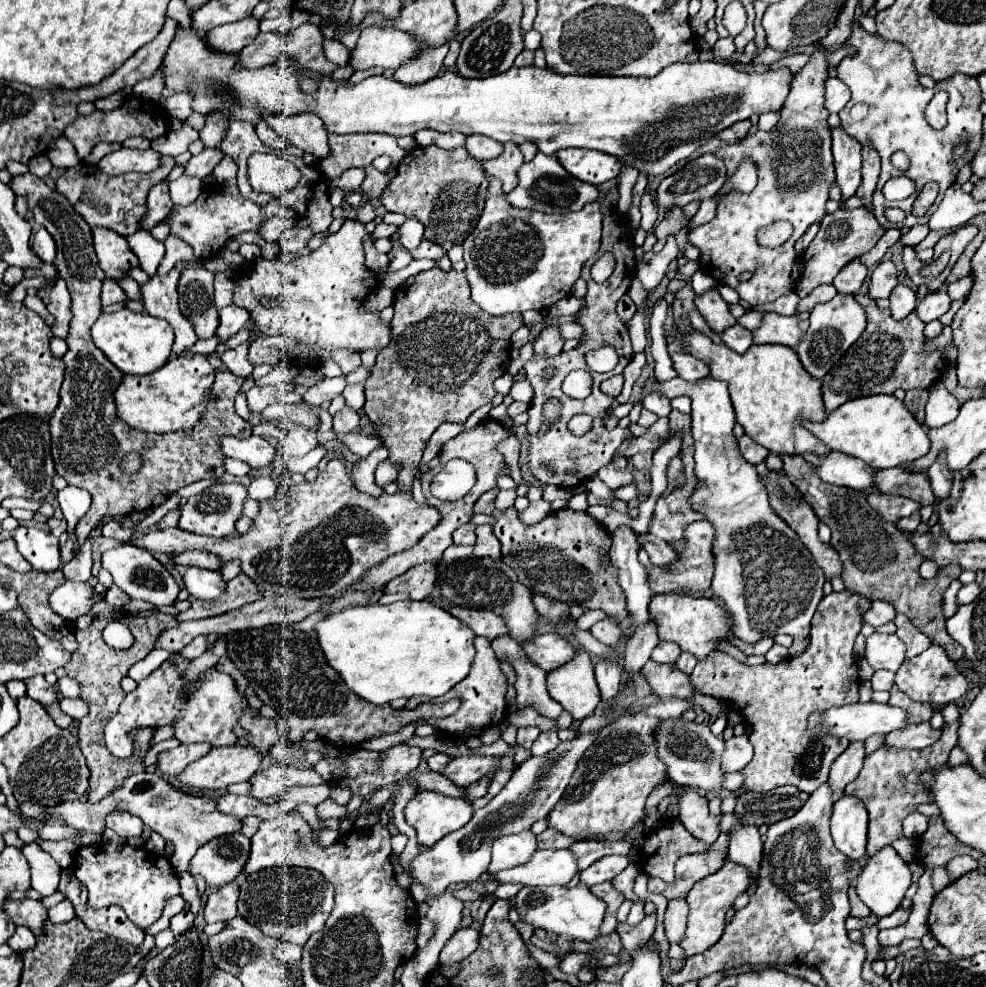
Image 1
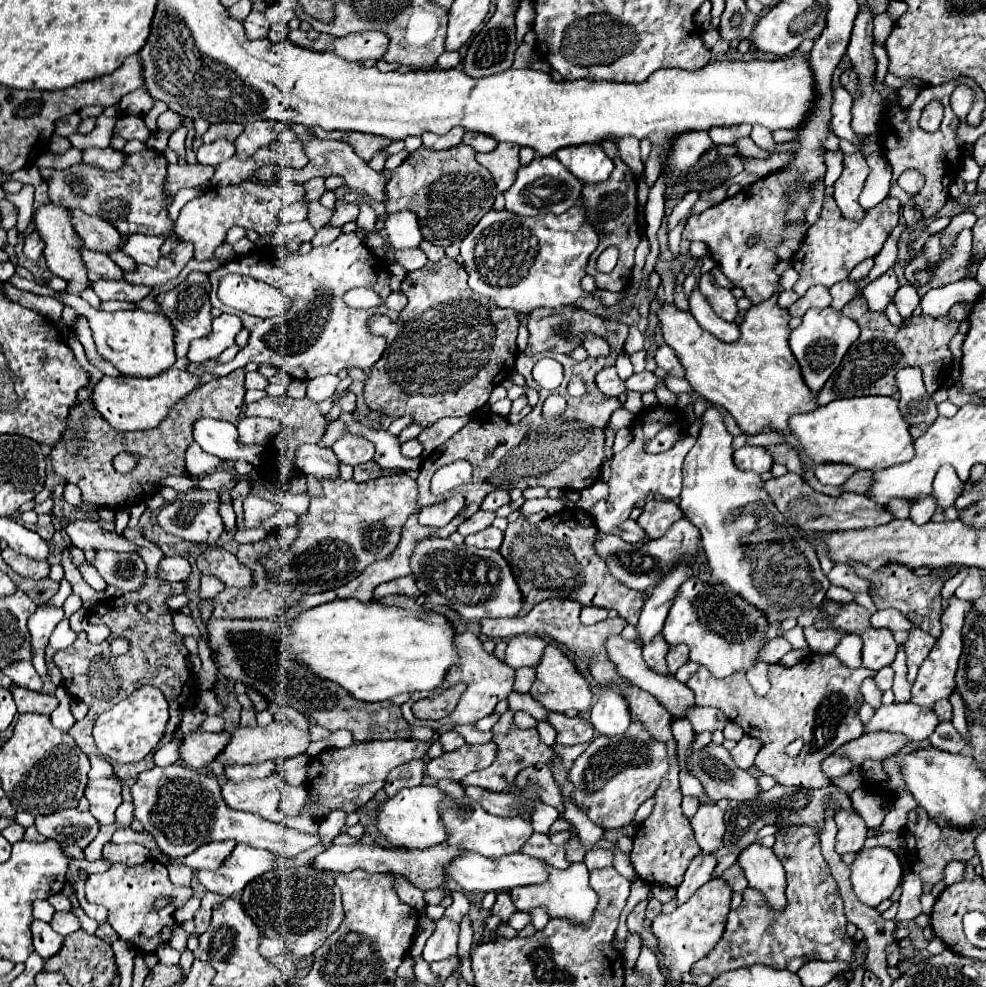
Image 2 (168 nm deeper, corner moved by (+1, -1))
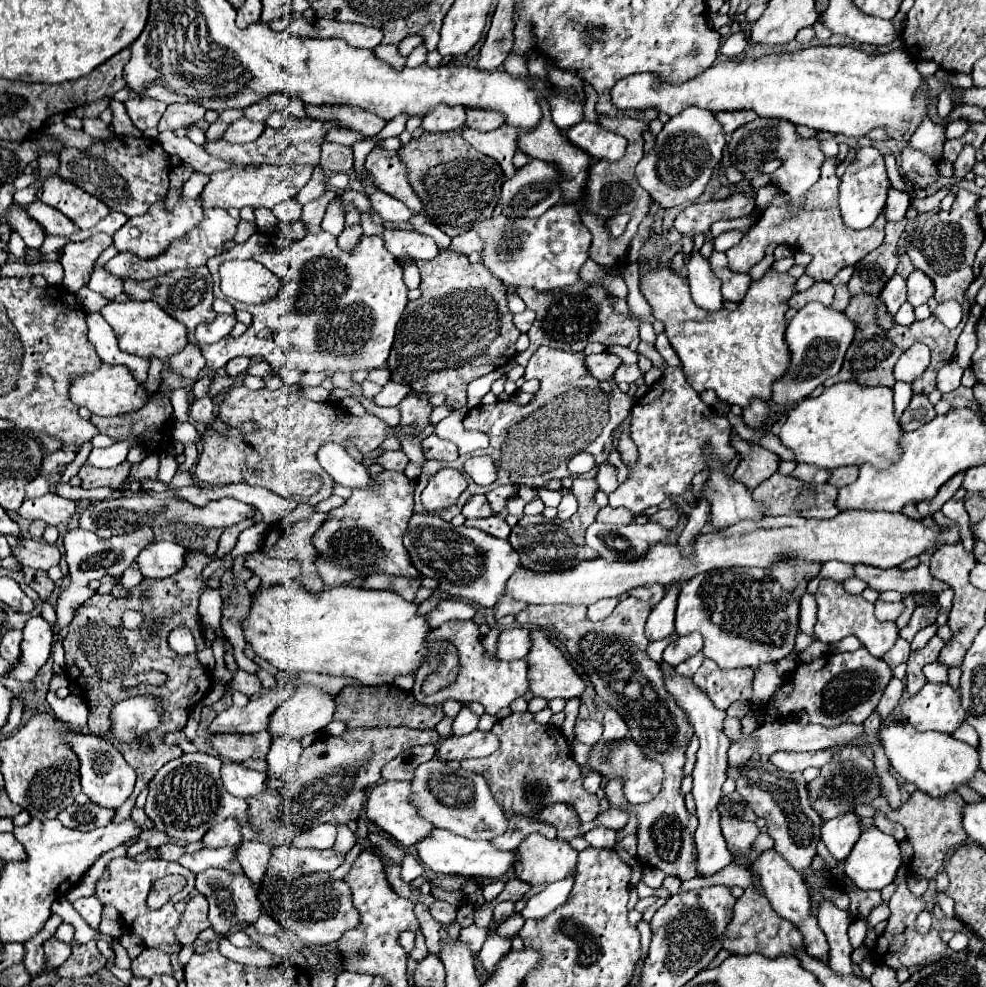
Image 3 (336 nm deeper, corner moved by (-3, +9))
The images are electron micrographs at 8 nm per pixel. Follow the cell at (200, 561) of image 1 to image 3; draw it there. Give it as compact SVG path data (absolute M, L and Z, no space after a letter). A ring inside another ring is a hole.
M255 551L249 555L249 559L245 561L245 567L253 571L253 575L261 577L263 583L277 583L277 581L287 581L287 579L295 579L295 565L291 561L283 561L283 559L271 559L267 555L263 555L261 551Z

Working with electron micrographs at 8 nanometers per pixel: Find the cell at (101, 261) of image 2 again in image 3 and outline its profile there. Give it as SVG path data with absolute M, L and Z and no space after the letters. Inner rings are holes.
M39 199L33 201L33 203L27 207L27 213L29 213L35 221L39 221L49 235L71 237L71 235L77 231L77 227L75 227L65 215L61 215L57 209L53 209L53 207L41 203Z

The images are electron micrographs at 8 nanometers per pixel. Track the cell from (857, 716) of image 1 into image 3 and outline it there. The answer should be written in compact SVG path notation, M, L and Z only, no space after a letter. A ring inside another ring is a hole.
M925 683L925 687L901 703L903 719L909 719L919 731L953 733L965 721L959 703L959 691L949 683Z

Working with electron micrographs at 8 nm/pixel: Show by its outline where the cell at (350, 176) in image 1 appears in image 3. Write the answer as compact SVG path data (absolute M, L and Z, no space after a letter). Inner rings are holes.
M324 142L321 145L321 167L331 173L349 173L353 168L354 157L352 147L339 143Z

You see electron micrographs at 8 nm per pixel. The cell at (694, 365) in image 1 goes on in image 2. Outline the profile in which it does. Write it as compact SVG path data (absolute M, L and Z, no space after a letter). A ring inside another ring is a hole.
M661 345L655 353L655 363L657 367L673 373L675 377L685 377L685 367L681 365L681 361L677 359L675 351L669 345Z

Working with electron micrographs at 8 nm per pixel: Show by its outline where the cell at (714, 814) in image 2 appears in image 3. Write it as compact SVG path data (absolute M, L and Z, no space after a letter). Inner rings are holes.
M723 817L721 829L723 829L723 835L727 839L729 851L733 855L745 855L751 861L757 859L759 853L753 849L753 843L759 835L759 827L755 823L745 823L745 821L739 821L733 817Z

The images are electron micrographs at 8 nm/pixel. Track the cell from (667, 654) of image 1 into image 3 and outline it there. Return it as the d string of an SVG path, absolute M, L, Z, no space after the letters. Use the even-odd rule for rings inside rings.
M691 633L687 637L675 637L663 651L663 661L677 667L685 659L699 653L701 649L703 649L703 637L699 633Z

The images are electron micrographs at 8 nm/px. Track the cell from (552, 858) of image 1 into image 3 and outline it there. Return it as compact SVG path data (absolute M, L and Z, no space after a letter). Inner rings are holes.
M433 829L425 839L421 839L417 845L419 859L425 867L429 867L433 873L451 873L451 875L465 875L465 877L477 877L477 879L493 879L503 877L515 863L513 851L497 851L489 841L471 841L465 837L459 837L455 833Z

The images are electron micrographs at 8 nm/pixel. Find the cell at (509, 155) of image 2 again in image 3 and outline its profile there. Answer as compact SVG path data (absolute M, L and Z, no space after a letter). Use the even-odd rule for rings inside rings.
M505 123L503 127L497 127L487 133L465 127L465 129L461 129L461 133L463 133L463 139L467 143L471 143L471 147L481 151L483 155L493 157L503 167L507 177L515 175L513 155L517 151L517 135L519 135L519 131L515 127L509 127Z

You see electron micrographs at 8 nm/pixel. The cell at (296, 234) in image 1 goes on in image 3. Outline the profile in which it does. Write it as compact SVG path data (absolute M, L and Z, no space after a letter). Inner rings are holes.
M287 199L287 201L279 203L277 207L273 207L271 211L277 215L277 219L281 223L289 225L289 223L293 223L293 221L297 221L301 217L301 203L297 203L295 199Z

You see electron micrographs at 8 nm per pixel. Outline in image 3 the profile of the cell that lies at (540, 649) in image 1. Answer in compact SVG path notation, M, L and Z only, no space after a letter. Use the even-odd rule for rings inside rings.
M515 627L501 631L495 653L497 659L513 661L513 659L523 659L527 653L529 653L529 629Z

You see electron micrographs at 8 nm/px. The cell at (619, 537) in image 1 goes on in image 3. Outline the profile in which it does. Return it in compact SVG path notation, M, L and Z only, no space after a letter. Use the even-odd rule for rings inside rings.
M641 341L637 351L647 357L655 367L659 367L663 371L663 377L649 387L649 391L657 389L659 397L651 397L647 391L633 407L631 439L639 447L639 461L625 479L625 483L621 483L609 495L611 507L625 507L629 511L645 511L647 507L661 505L667 497L683 495L691 487L693 475L707 467L707 459L703 457L705 445L719 463L731 463L737 453L729 445L731 423L725 415L717 415L713 407L701 401L699 393L693 391L693 387L685 381L683 369L669 367L657 353L653 343Z

